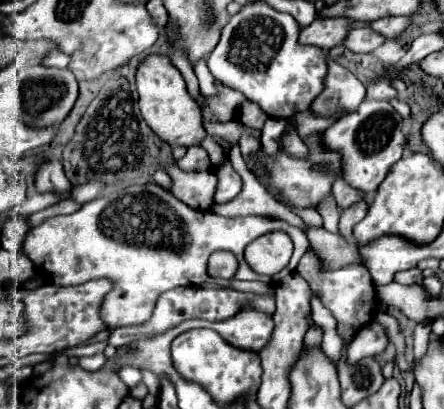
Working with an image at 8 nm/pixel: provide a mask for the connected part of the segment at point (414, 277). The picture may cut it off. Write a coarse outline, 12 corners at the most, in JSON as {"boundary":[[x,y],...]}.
{"boundary":[[418,267],[396,273],[398,283],[422,285],[424,275]]}

